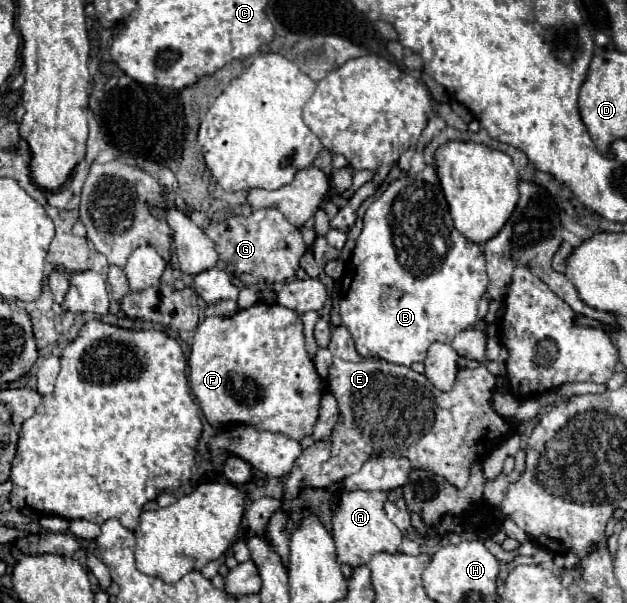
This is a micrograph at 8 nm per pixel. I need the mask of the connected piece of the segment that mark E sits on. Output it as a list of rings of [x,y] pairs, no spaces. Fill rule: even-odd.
[[[344,326],[334,328],[328,350],[334,354],[334,364],[328,374],[328,388],[336,396],[338,410],[340,410],[340,420],[334,426],[334,434],[328,442],[314,442],[310,448],[306,448],[300,454],[300,458],[296,460],[292,472],[288,474],[288,478],[284,482],[282,500],[260,498],[246,510],[242,530],[252,530],[256,534],[264,534],[268,520],[272,518],[272,514],[282,510],[284,502],[294,500],[302,490],[330,488],[336,482],[344,482],[348,476],[356,474],[364,466],[366,460],[378,458],[378,456],[388,456],[388,458],[404,456],[412,462],[414,468],[440,474],[452,486],[462,490],[468,484],[472,464],[476,460],[485,458],[489,451],[496,446],[496,438],[509,437],[512,434],[512,426],[500,414],[496,414],[492,408],[496,376],[492,376],[486,370],[486,366],[478,366],[474,370],[462,368],[456,376],[454,388],[450,392],[442,392],[424,374],[418,374],[408,366],[388,364],[378,358],[362,358],[354,348],[348,328],[344,328]]]

